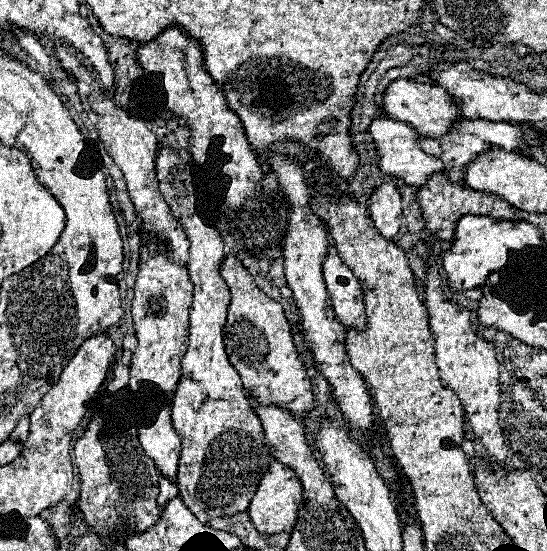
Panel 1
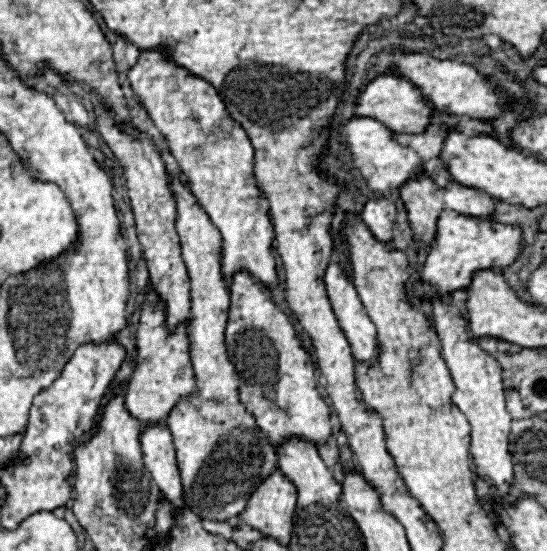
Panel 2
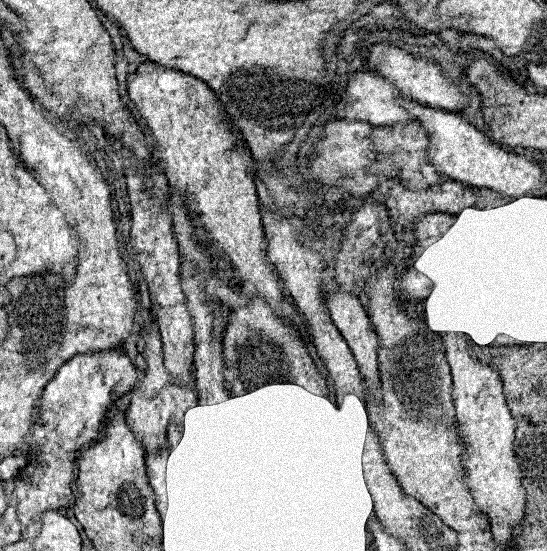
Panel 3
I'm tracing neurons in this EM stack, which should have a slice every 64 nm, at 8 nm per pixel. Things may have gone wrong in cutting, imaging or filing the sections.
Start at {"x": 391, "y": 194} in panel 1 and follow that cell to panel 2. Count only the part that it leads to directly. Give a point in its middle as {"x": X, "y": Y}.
{"x": 379, "y": 215}

